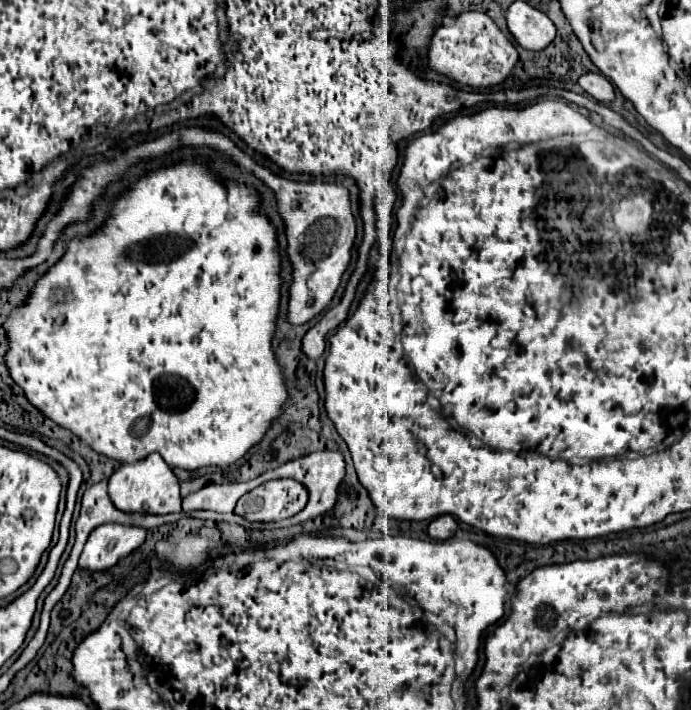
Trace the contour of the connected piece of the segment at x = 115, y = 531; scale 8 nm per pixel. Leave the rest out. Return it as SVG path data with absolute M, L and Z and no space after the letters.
M107 523L97 527L79 557L79 567L87 571L111 569L117 561L125 559L145 541L145 529L123 527L119 523Z

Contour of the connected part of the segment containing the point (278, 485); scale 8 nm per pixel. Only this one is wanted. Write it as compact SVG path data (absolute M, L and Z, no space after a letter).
M275 479L261 483L245 493L237 505L235 515L247 521L279 521L299 513L307 505L307 489L293 479Z

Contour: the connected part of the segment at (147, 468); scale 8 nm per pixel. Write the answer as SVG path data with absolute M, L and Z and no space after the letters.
M155 453L141 459L139 463L121 465L109 477L109 499L119 511L125 511L125 513L149 513L149 515L181 513L179 481L173 475L171 467L163 463L163 457Z

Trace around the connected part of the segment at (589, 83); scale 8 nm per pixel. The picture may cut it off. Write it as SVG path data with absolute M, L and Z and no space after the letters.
M585 73L585 75L581 75L579 85L583 87L583 91L587 95L591 95L593 99L597 99L601 103L609 103L609 101L615 99L613 85L599 73Z

